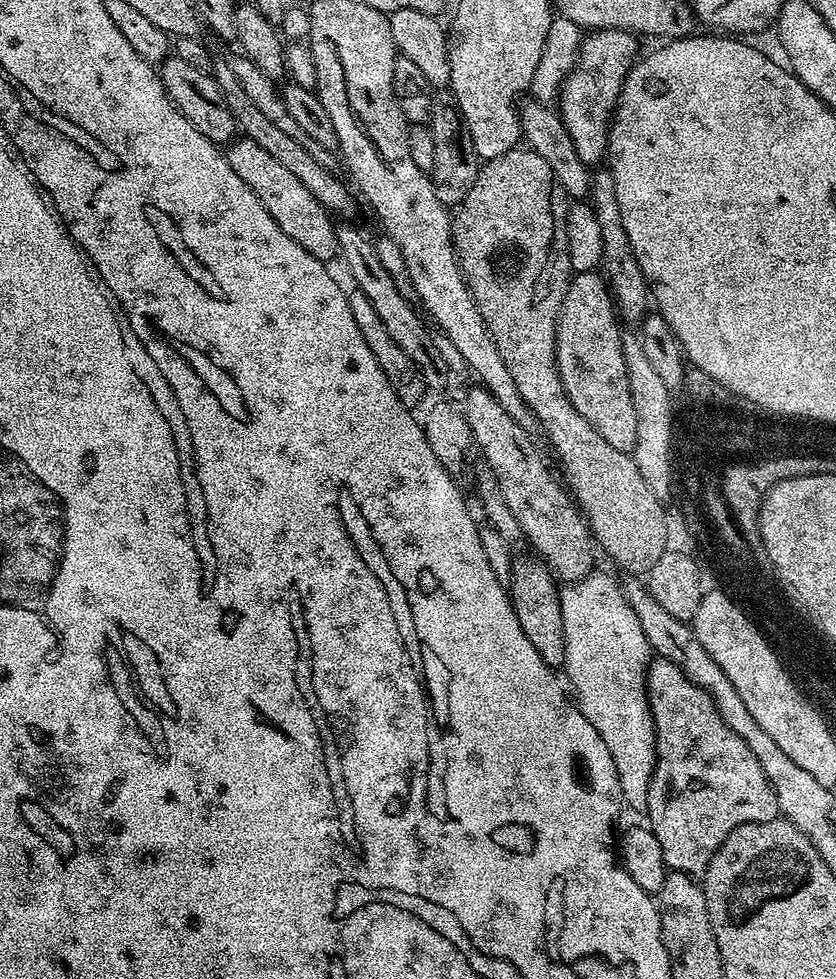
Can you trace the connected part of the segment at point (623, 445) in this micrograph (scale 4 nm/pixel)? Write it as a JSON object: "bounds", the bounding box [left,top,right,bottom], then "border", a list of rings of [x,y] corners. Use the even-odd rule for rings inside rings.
{"bounds":[556,271,638,453],"border":[[[599,271],[578,272],[572,277],[566,290],[566,298],[562,302],[560,321],[556,327],[556,369],[562,378],[562,386],[566,390],[566,398],[614,446],[614,450],[631,453],[638,438],[638,418],[634,414],[634,398],[630,398],[630,382],[626,358],[622,354],[622,324],[614,307],[612,289],[607,279]]]}

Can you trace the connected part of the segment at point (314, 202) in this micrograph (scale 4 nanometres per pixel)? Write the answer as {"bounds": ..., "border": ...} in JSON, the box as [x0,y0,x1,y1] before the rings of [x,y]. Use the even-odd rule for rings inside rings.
{"bounds":[226,138,338,262],"border":[[[247,138],[233,139],[227,145],[226,155],[230,170],[234,170],[234,174],[238,174],[238,178],[242,178],[246,186],[250,186],[250,190],[254,190],[258,202],[266,206],[270,218],[274,218],[274,222],[278,222],[278,226],[282,226],[284,233],[290,234],[290,238],[294,238],[294,242],[298,242],[302,250],[325,262],[337,259],[338,245],[333,217],[318,198],[314,198],[306,186],[298,182],[298,178],[290,174],[267,150],[262,150],[258,142]]]}

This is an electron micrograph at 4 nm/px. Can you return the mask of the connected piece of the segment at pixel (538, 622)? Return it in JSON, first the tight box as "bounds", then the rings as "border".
{"bounds":[506,555,566,670],"border":[[[517,555],[512,562],[512,577],[506,585],[512,597],[514,614],[518,614],[518,623],[526,633],[526,638],[534,645],[534,650],[553,670],[559,669],[566,658],[566,630],[562,626],[562,606],[557,577],[539,555]]]}

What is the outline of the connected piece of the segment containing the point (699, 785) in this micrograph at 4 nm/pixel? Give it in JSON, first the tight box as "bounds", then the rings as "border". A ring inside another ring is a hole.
{"bounds":[646,659,780,878],"border":[[[653,659],[648,666],[648,705],[656,731],[656,769],[650,782],[650,794],[646,809],[647,827],[651,828],[658,846],[662,846],[662,858],[673,872],[685,872],[693,878],[703,877],[710,858],[726,842],[726,838],[738,826],[754,822],[770,822],[780,816],[778,798],[750,746],[730,730],[722,720],[718,706],[699,688],[690,682],[669,660]]]}

